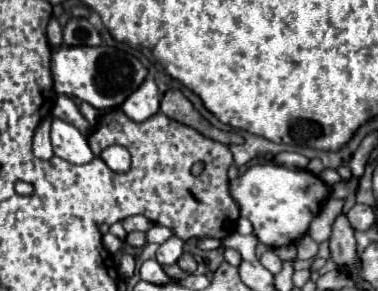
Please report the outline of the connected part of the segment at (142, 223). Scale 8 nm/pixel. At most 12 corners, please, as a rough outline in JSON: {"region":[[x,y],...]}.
{"region":[[143,215],[129,216],[122,224],[128,234],[147,232],[152,223]]}

